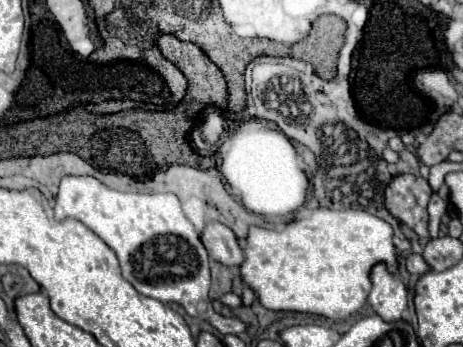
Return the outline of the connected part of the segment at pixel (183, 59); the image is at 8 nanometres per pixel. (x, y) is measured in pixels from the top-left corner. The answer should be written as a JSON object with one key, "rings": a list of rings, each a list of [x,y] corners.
{"rings":[[[164,34],[164,36],[158,38],[158,48],[160,48],[160,52],[162,52],[172,64],[178,64],[178,68],[182,70],[182,74],[184,74],[186,80],[188,80],[188,86],[192,86],[192,92],[186,92],[186,98],[184,98],[184,102],[180,104],[184,112],[188,112],[190,116],[198,116],[198,114],[204,110],[204,106],[218,106],[218,108],[224,110],[226,98],[228,98],[224,74],[220,72],[220,68],[218,68],[196,44],[182,42],[182,40],[178,40],[176,36]]]}

